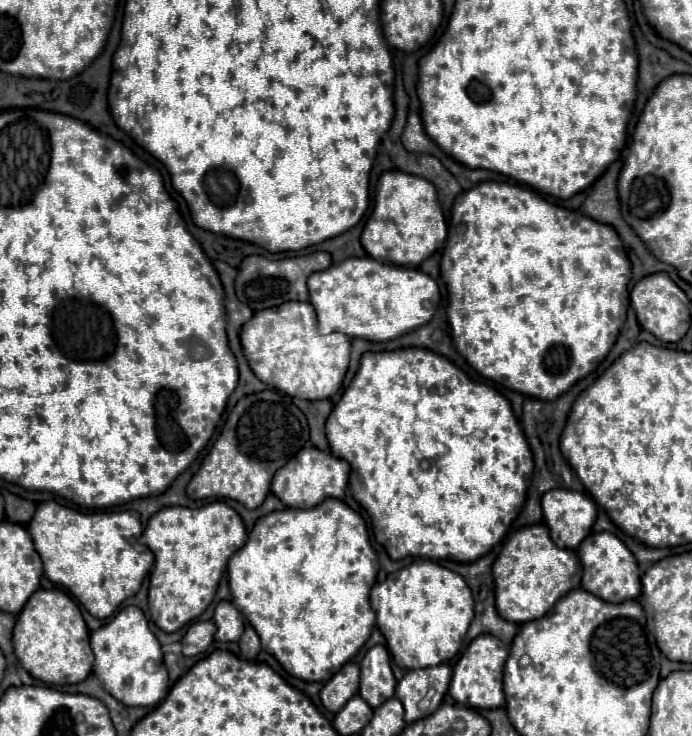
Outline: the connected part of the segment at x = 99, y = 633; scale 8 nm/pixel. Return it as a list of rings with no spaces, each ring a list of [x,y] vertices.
[[[138,607],[120,609],[112,621],[90,633],[90,645],[96,655],[94,675],[114,699],[134,707],[154,707],[166,697],[168,673],[162,665],[162,649]]]

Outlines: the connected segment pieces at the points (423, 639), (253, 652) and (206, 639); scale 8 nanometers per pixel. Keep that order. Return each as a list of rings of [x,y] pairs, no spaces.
[[[416,559],[408,567],[390,573],[382,583],[376,583],[372,587],[370,603],[376,611],[376,625],[380,633],[386,637],[386,645],[392,653],[392,659],[402,669],[434,667],[452,659],[458,653],[468,625],[474,617],[474,599],[466,581],[458,573],[438,565],[432,559]]]
[[[246,625],[246,629],[244,629],[238,645],[240,645],[242,655],[244,655],[248,661],[254,661],[254,659],[256,659],[258,651],[260,651],[260,641],[258,641],[258,635],[254,633],[254,629],[252,629],[250,625]]]
[[[196,621],[188,627],[186,635],[182,637],[182,653],[186,657],[200,655],[208,649],[214,639],[214,623],[212,621]]]

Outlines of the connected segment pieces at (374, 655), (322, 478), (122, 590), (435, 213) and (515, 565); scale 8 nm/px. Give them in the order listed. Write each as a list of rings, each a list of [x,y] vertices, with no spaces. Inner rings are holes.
[[[374,645],[366,651],[364,659],[360,661],[360,697],[378,707],[382,701],[394,695],[396,679],[390,667],[390,655],[384,645]]]
[[[304,447],[298,451],[296,457],[292,457],[282,469],[278,469],[272,477],[272,493],[288,507],[298,509],[310,509],[318,505],[318,501],[324,501],[326,497],[344,497],[344,489],[348,483],[350,465],[338,457],[334,457],[330,451],[320,451],[316,447]]]
[[[46,501],[37,505],[28,531],[42,557],[46,577],[64,585],[90,615],[100,619],[110,617],[124,599],[140,589],[144,575],[154,563],[150,549],[138,543],[142,523],[136,511],[82,513],[56,501]]]
[[[398,169],[382,173],[376,183],[374,211],[364,225],[360,241],[366,253],[378,261],[418,267],[446,241],[446,221],[438,205],[434,185],[424,177],[402,173]]]
[[[544,523],[518,529],[506,539],[498,559],[494,561],[496,609],[500,617],[512,623],[526,623],[546,615],[560,597],[580,585],[580,559],[576,551],[560,549],[550,539]]]

